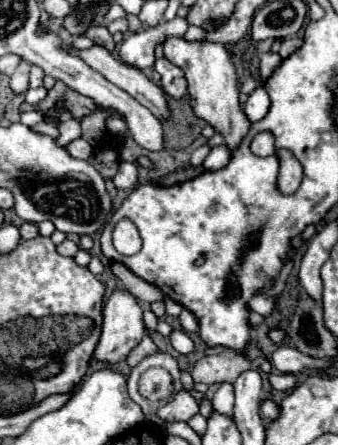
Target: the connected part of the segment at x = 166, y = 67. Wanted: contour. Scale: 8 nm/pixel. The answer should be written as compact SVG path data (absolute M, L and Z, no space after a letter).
M160 58L160 60L156 60L154 70L162 76L162 88L166 94L170 94L172 98L184 98L186 96L186 78L184 78L182 68L174 66L166 58Z

